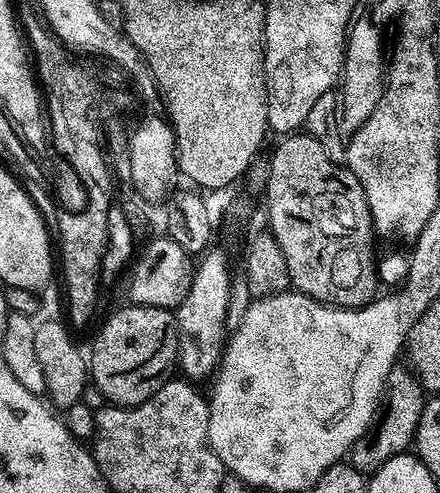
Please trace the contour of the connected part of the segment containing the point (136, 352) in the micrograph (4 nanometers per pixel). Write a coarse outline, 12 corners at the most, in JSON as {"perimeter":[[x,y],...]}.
{"perimeter":[[130,304],[102,324],[88,376],[131,408],[178,363],[169,308]]}

